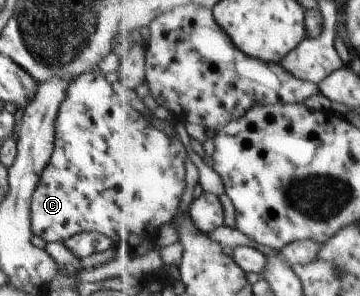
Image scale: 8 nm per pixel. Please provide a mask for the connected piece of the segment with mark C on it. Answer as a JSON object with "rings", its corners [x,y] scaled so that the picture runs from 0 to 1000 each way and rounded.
{"rings":[[[269,233],[222,250],[192,277],[189,328],[169,345],[164,375],[150,405],[150,497],[142,510],[133,554],[108,591],[108,615],[89,649],[83,669],[83,774],[92,794],[106,797],[128,818],[181,818],[194,797],[222,784],[264,780],[281,787],[297,824],[308,824],[331,845],[392,848],[411,831],[428,831],[428,818],[442,797],[442,770],[464,750],[486,750],[486,730],[497,716],[497,682],[514,649],[514,581],[519,581],[519,500],[494,463],[472,463],[458,446],[431,432],[406,392],[364,358],[364,338],[353,321],[353,338],[336,338],[336,321],[322,314],[319,287],[303,284],[286,250]]]}

